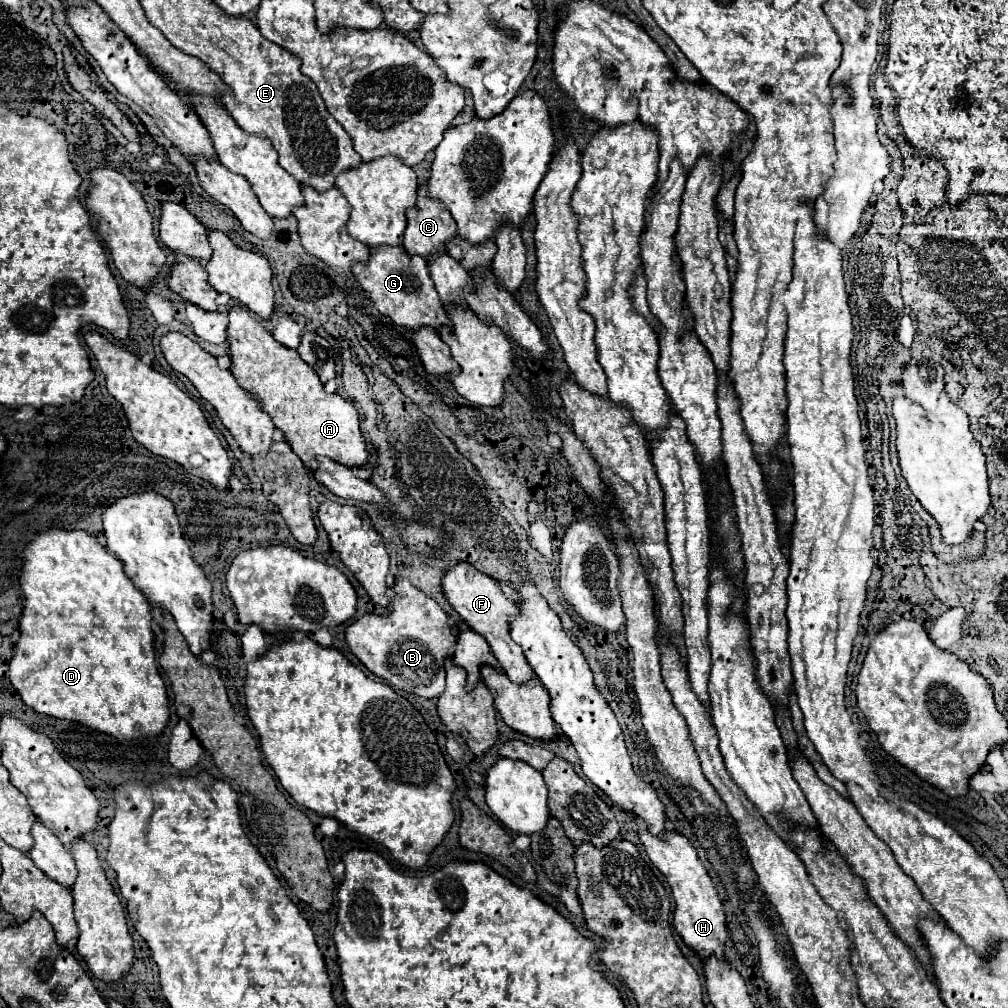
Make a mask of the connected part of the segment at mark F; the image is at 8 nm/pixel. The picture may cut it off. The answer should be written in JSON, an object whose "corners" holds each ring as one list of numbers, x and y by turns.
{"corners":[[460,562,446,572,446,576,442,578,442,588,444,588,448,602,462,616,462,620,490,644,492,654,496,656,496,660,500,662,500,666,504,668,508,678,516,684,526,684,528,680,532,680,534,672,528,666,522,648,510,638,510,622,514,616,520,614,518,606,504,596,504,592,498,588,498,584,490,576,472,568,472,564]]}

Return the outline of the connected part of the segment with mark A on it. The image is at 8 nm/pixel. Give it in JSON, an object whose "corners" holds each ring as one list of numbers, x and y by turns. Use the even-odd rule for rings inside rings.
{"corners":[[242,306,230,310,228,340,234,378,246,392,260,400,262,410,268,412,274,426,286,434,288,444,310,472,318,470,318,456,328,456,346,468,362,468,370,462,358,412,352,402,338,394,324,392,316,372,308,368,296,350,276,342,252,312]]}

